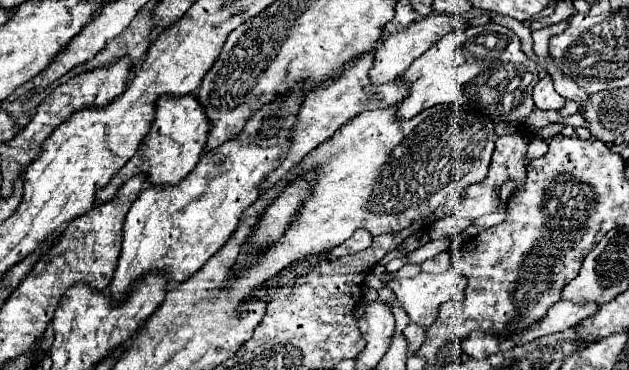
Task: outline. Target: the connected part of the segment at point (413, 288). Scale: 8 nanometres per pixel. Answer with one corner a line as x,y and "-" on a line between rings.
449,268
445,274
427,274
421,272
415,278
391,278
387,286
395,292
395,298
399,306
409,314
409,320
413,324
419,324
423,328
431,326
437,320
439,306
449,300
463,300
465,298
465,286
467,278
463,278
455,268

